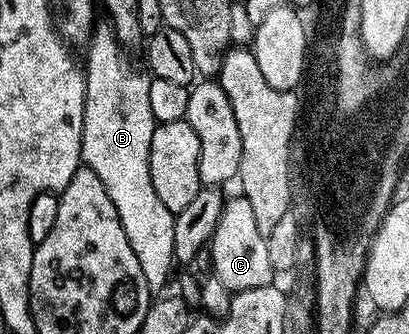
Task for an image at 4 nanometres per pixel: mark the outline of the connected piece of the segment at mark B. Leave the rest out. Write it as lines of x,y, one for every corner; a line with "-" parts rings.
96,25
87,44
81,162
101,176
109,200
113,200
113,208
117,208
121,228
125,228
133,261
139,266
139,272
145,276
151,291
159,292
171,274
171,266
176,265
173,248
175,215
161,204
157,192
153,192
149,172
151,137
157,125
149,108
151,78
127,67
123,59
124,47
119,45
110,25

